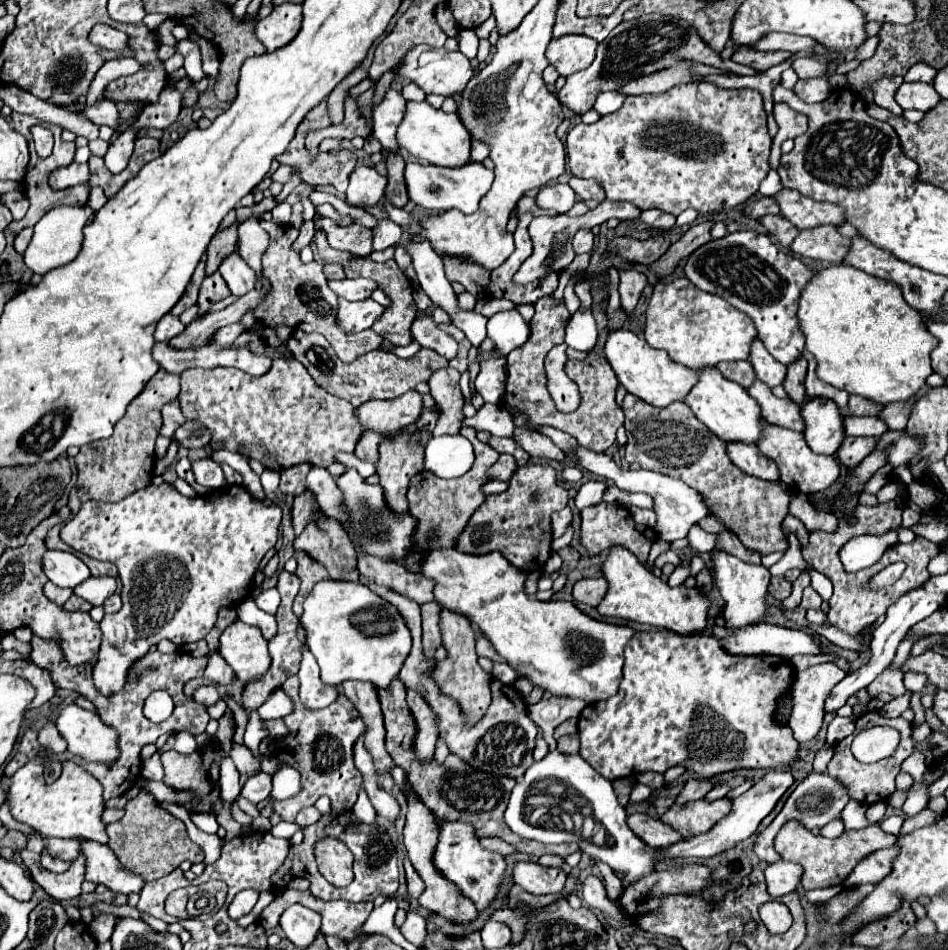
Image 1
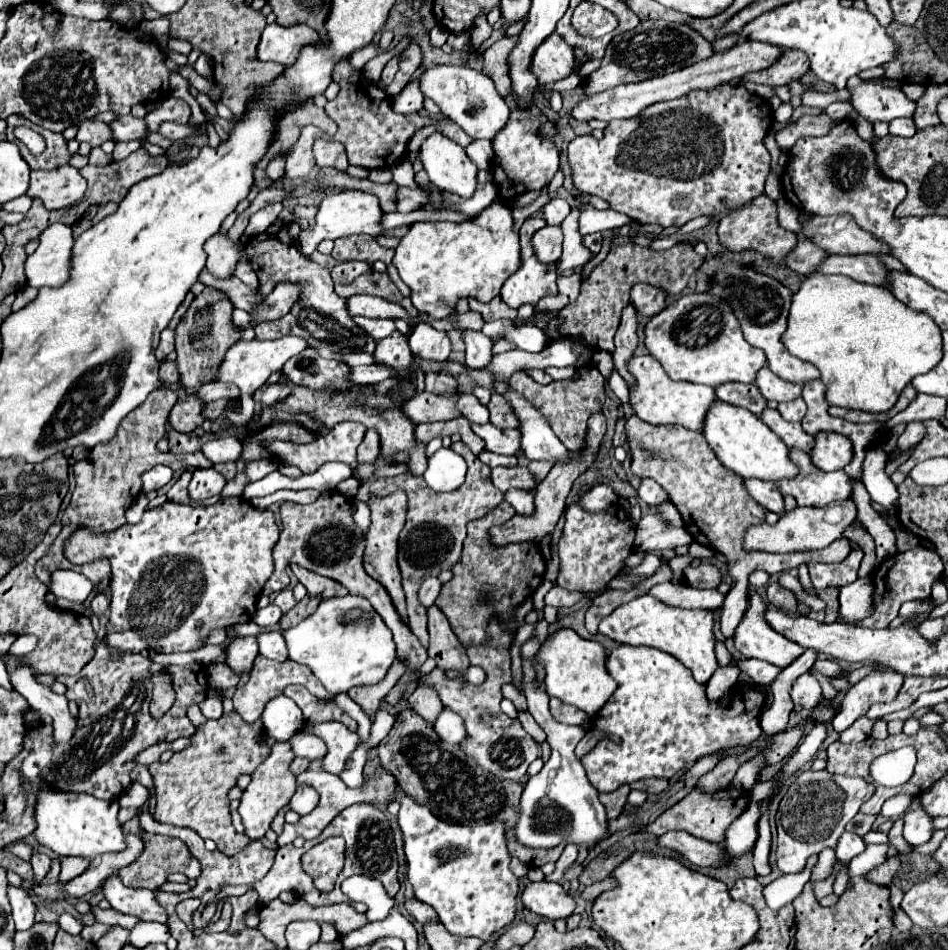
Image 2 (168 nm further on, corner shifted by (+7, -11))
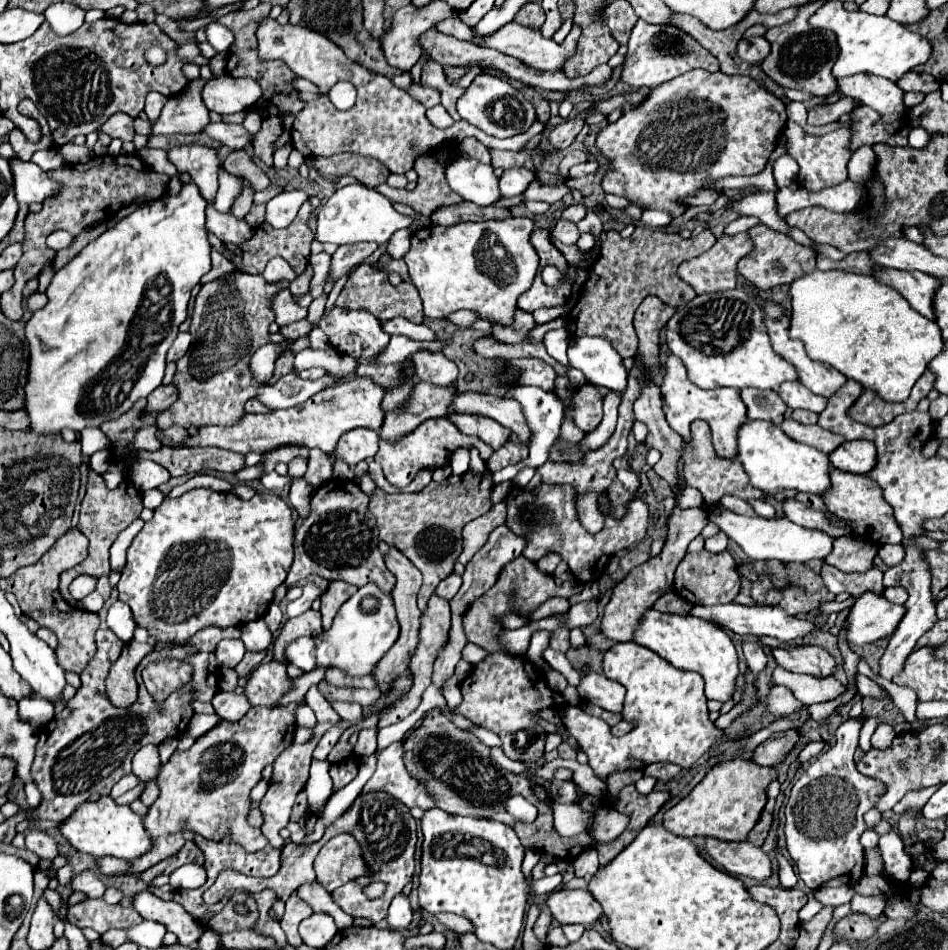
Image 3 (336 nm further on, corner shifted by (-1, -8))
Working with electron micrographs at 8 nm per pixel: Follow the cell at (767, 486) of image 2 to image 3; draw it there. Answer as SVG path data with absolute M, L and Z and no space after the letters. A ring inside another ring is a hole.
M785 498L785 500L781 502L781 508L783 508L783 514L785 514L791 522L797 522L799 526L805 526L805 528L821 528L821 530L829 532L833 538L847 534L843 528L837 528L837 526L829 524L823 512L811 510L811 508L807 508L807 506L803 506L803 504L801 504L799 500L795 500L795 498Z

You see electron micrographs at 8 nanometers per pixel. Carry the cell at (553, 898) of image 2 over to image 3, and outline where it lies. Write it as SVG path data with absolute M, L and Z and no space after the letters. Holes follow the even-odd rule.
M557 888L547 896L545 906L559 924L591 924L601 918L599 902L587 890Z

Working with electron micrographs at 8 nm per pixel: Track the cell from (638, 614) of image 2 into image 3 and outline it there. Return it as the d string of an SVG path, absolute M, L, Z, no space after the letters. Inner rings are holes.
M645 610L635 632L633 642L657 652L659 656L667 658L673 666L681 670L695 670L705 678L705 690L707 698L713 700L729 700L735 690L735 678L737 678L737 654L731 638L713 622L707 622L703 618L691 616L691 614L671 614L671 612L659 612L659 610Z

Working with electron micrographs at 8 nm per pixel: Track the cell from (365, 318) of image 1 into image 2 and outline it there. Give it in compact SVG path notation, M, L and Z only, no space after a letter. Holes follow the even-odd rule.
M355 317L355 323L369 335L373 335L375 339L385 339L389 337L393 331L397 331L395 321L391 319L369 319L369 317Z

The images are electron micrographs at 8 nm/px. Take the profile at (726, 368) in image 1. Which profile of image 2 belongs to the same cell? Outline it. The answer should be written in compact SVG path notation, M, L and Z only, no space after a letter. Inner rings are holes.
M725 383L717 387L717 397L729 405L749 409L753 415L761 415L767 407L765 397L759 393L757 385L745 385L745 383Z

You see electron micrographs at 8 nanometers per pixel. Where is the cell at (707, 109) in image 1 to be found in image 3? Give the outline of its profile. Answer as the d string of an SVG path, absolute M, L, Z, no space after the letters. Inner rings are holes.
M691 70L669 82L651 88L647 100L633 112L625 112L615 124L607 124L595 140L595 148L609 160L601 180L605 194L627 198L641 210L663 210L673 218L683 216L691 206L681 200L703 190L705 182L727 176L751 176L765 168L765 162L787 124L785 104L763 90L753 78L729 76L725 72Z

